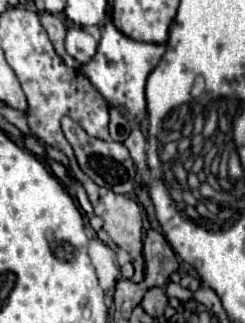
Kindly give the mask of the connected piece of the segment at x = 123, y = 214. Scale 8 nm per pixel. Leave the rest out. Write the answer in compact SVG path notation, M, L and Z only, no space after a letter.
M105 190L95 206L95 214L103 218L103 228L119 248L129 252L135 268L133 278L143 278L143 242L141 242L141 210L135 200Z

